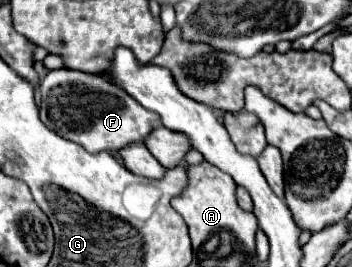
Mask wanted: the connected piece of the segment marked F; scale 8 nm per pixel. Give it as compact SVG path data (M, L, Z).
M67 68L51 70L39 86L41 120L59 136L83 146L87 152L113 152L133 142L143 142L145 136L159 124L157 114L147 114L137 100L123 88L99 74L87 74Z

